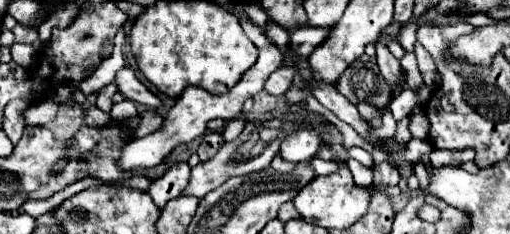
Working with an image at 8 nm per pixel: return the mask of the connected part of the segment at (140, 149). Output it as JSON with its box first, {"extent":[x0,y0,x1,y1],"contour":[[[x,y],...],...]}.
{"extent":[117,19,283,173],"contour":[[[241,19],[241,27],[243,27],[243,31],[247,33],[247,37],[255,43],[255,47],[259,49],[259,59],[257,59],[257,63],[243,75],[243,79],[241,79],[231,91],[227,91],[227,93],[223,93],[223,95],[211,95],[211,93],[207,93],[207,91],[203,91],[203,89],[195,89],[195,87],[185,89],[185,93],[183,93],[183,95],[177,99],[177,103],[169,109],[169,113],[167,113],[163,125],[161,125],[155,133],[151,133],[151,135],[147,135],[147,137],[141,137],[141,139],[133,139],[129,145],[123,147],[121,157],[119,157],[119,163],[117,163],[121,171],[135,173],[135,171],[143,171],[143,169],[153,169],[153,167],[157,167],[159,163],[163,163],[163,161],[173,153],[175,147],[179,147],[179,145],[183,145],[183,143],[189,143],[189,141],[193,141],[195,137],[203,135],[203,133],[207,131],[207,121],[217,119],[217,117],[221,117],[221,119],[225,119],[225,121],[229,121],[229,119],[233,119],[233,117],[239,117],[245,99],[257,95],[257,93],[263,89],[263,85],[265,85],[265,81],[269,79],[269,75],[271,75],[273,71],[277,71],[279,65],[283,63],[283,55],[279,53],[279,49],[275,49],[275,45],[271,45],[271,41],[267,41],[267,37],[259,31],[259,27],[255,27],[249,19]]]}

